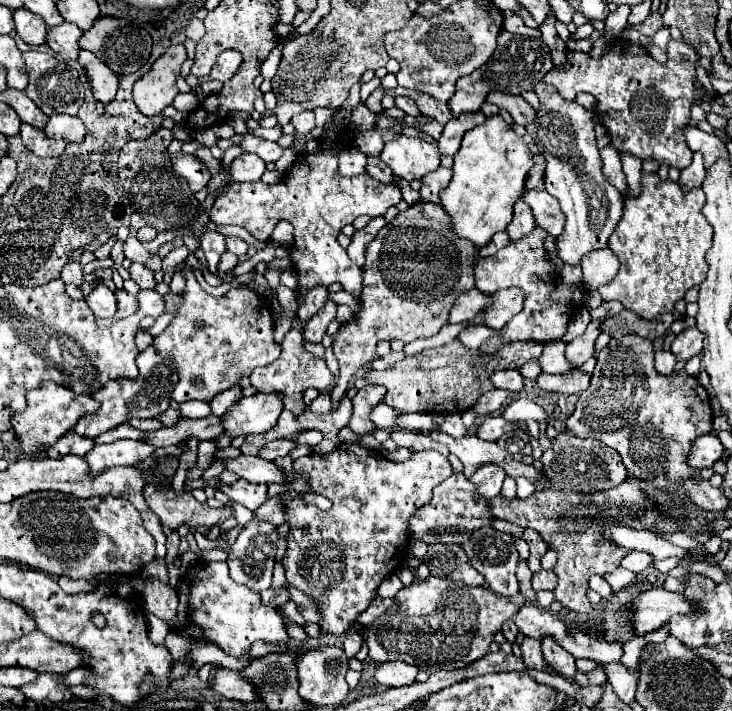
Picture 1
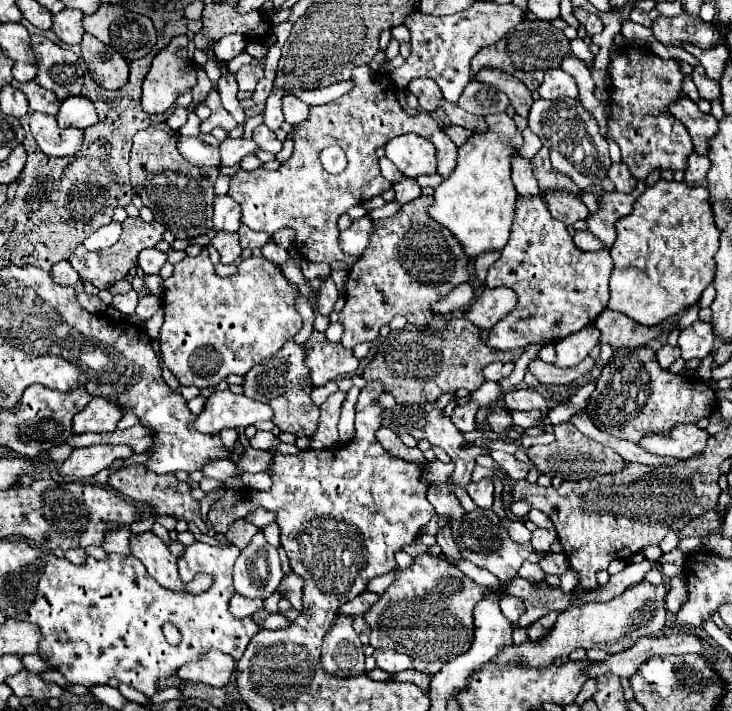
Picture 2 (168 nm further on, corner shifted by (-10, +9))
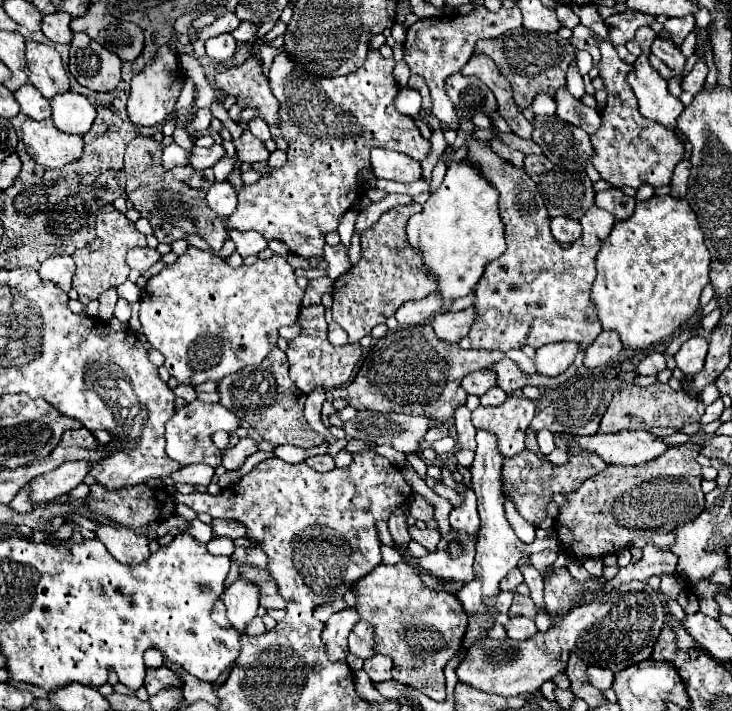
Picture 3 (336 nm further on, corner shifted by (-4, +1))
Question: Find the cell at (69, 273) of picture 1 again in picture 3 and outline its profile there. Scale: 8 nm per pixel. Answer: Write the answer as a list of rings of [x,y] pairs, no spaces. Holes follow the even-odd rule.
[[[58,256],[58,258],[48,258],[40,266],[40,276],[54,280],[64,292],[70,292],[72,288],[72,274],[74,274],[74,260],[70,256]]]

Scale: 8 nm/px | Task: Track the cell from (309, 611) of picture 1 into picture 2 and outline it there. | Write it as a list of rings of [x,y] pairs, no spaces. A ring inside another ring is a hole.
[[[294,572],[284,574],[278,590],[282,592],[282,596],[286,596],[292,602],[292,606],[296,610],[302,610],[302,578],[298,574],[294,574]]]

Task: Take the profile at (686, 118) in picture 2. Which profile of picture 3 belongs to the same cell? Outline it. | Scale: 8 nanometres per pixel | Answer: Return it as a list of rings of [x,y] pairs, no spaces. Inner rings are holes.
[[[642,54],[634,62],[634,70],[628,72],[628,84],[632,86],[640,114],[666,128],[676,128],[676,118],[682,112],[682,102],[668,92],[668,82],[648,64]]]

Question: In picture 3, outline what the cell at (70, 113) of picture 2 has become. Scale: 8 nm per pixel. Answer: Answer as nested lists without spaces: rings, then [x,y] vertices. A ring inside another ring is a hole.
[[[62,92],[60,96],[50,100],[52,104],[52,120],[58,130],[68,134],[86,134],[96,118],[96,110],[84,94]]]

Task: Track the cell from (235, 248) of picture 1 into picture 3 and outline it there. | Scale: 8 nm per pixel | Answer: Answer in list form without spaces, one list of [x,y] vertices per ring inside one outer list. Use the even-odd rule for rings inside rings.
[[[230,230],[230,238],[236,244],[236,250],[240,252],[242,258],[250,256],[250,254],[258,254],[264,248],[268,248],[268,242],[262,234],[258,234],[256,230],[248,230],[248,232],[238,232],[238,230]]]

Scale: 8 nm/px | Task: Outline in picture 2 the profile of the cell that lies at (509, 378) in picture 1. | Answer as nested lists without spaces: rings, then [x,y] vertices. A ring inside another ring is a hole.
[[[494,362],[494,364],[488,364],[482,374],[486,376],[486,380],[504,380],[512,372],[514,372],[514,364],[512,362]]]

